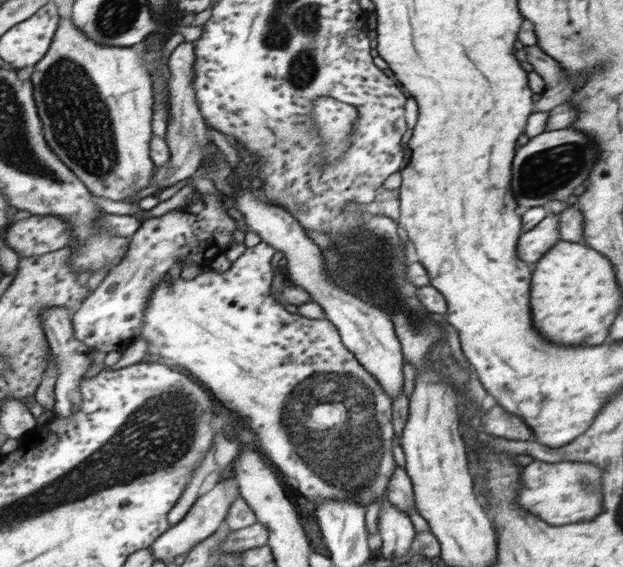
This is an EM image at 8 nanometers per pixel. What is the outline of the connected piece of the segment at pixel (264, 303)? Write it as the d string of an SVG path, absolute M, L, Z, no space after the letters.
M262 242L256 247L248 248L247 252L234 262L234 266L228 272L220 272L211 269L193 280L185 278L172 278L165 276L162 282L155 287L147 315L145 315L145 332L141 337L151 343L151 350L161 350L161 356L175 360L175 364L185 366L196 376L212 393L219 406L230 409L238 420L242 421L251 432L255 434L258 448L265 452L265 456L277 464L287 476L299 480L299 490L309 500L317 500L317 503L325 499L353 499L365 504L367 507L376 497L381 496L386 502L386 487L389 486L391 476L395 472L395 460L393 460L393 424L391 424L391 400L383 391L377 379L363 367L358 357L353 354L342 342L338 327L329 319L311 319L289 312L285 305L273 294L273 256L278 250L271 244Z

